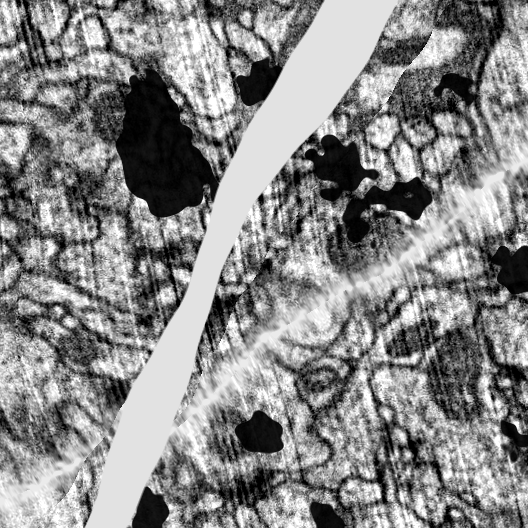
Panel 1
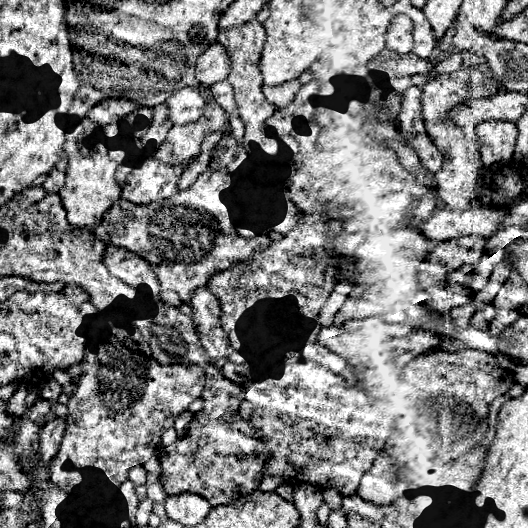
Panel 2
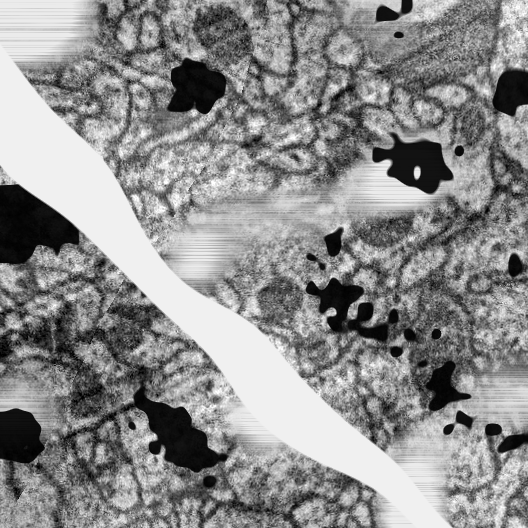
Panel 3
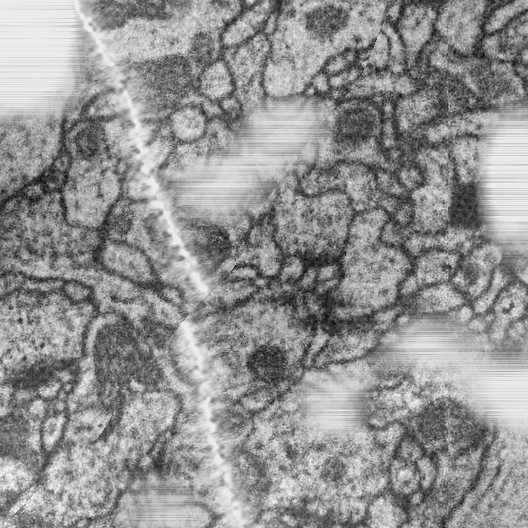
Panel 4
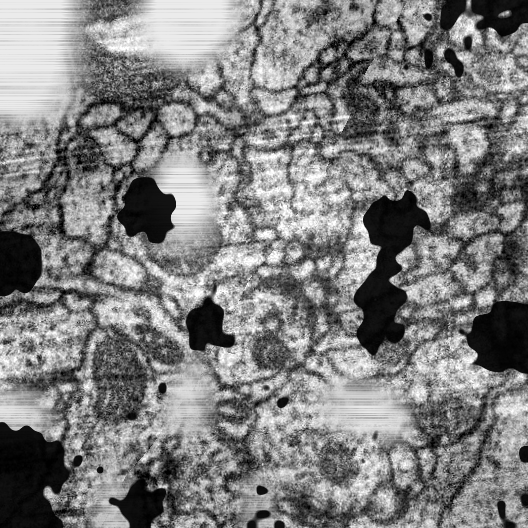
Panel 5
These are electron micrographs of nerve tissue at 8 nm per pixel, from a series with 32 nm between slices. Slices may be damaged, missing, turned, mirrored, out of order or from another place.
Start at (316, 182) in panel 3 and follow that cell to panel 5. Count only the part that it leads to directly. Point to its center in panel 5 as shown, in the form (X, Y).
(269, 187)

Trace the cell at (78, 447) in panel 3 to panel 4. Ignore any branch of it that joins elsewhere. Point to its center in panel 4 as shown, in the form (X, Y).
(425, 467)

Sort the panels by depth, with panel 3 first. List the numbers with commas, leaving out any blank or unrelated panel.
3, 2, 4, 5, 1

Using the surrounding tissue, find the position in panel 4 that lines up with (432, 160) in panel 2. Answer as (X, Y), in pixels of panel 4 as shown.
(407, 178)

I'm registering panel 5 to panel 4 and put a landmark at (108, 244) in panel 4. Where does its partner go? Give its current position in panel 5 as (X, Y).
(106, 255)

